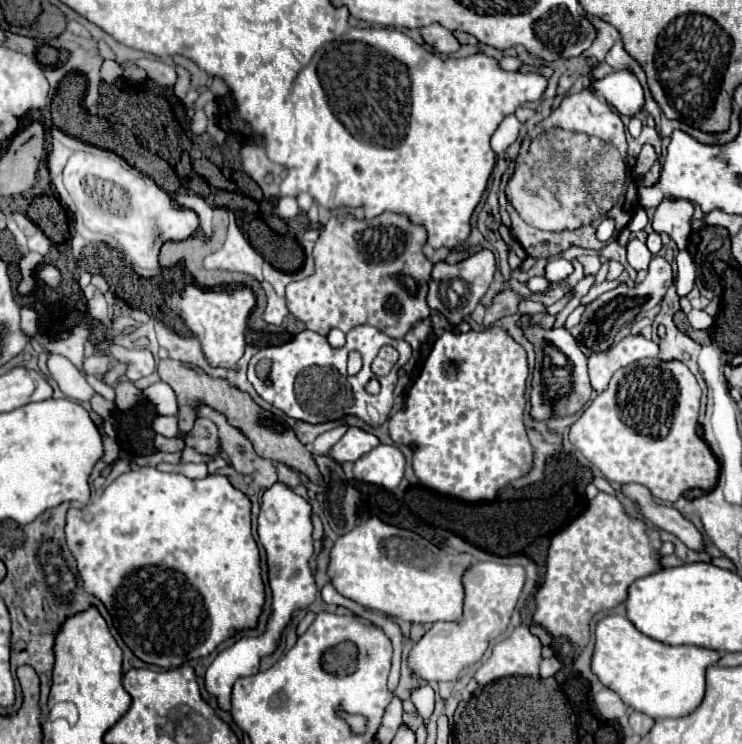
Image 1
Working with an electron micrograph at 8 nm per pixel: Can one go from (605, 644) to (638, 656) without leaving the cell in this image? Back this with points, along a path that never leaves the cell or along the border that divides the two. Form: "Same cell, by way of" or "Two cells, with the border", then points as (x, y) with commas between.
Same cell, by way of (620, 660)

